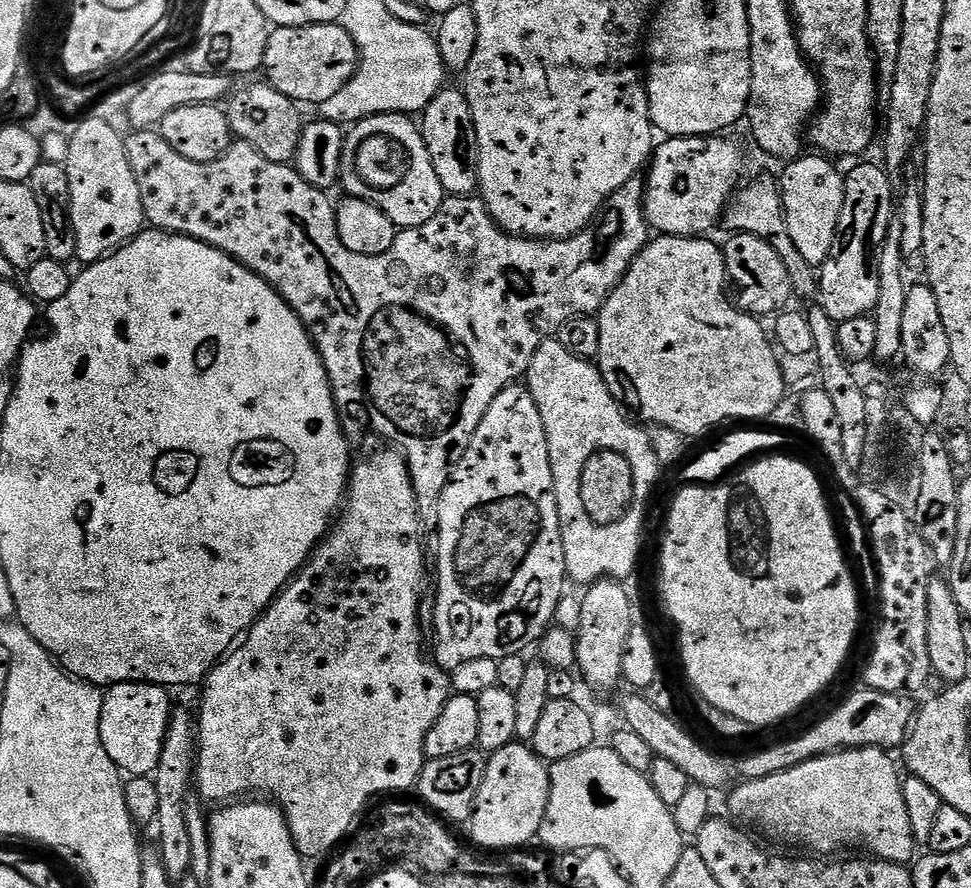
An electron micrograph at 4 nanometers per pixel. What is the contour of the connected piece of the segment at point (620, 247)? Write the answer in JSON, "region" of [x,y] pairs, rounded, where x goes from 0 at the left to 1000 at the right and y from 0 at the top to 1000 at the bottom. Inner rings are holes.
{"region":[[[136,146],[128,153],[128,163],[130,164],[130,178],[134,178],[134,191],[138,191],[138,205],[142,205],[142,218],[146,218],[146,236],[148,238],[148,247],[158,258],[167,261],[182,261],[184,266],[195,266],[201,270],[212,273],[216,277],[220,277],[225,282],[229,282],[237,291],[241,291],[249,300],[253,300],[262,309],[269,311],[277,322],[283,327],[284,330],[290,334],[295,341],[303,349],[303,354],[307,354],[307,358],[312,363],[314,372],[319,376],[319,381],[323,385],[323,390],[327,394],[327,399],[332,403],[334,414],[338,418],[338,429],[342,431],[342,443],[346,449],[346,458],[358,464],[363,468],[372,468],[389,490],[395,495],[401,495],[403,503],[411,508],[412,512],[416,515],[416,519],[420,521],[420,533],[424,539],[426,547],[426,556],[428,557],[428,566],[433,569],[434,573],[441,574],[448,570],[453,563],[453,557],[458,547],[461,546],[461,541],[465,536],[465,526],[473,520],[476,511],[480,511],[480,502],[484,502],[484,493],[488,489],[488,484],[492,484],[492,480],[496,475],[496,471],[501,471],[501,462],[505,462],[505,453],[509,453],[509,448],[513,448],[513,444],[517,444],[517,439],[523,432],[532,431],[543,420],[546,408],[550,403],[550,399],[554,394],[554,390],[558,390],[562,383],[567,383],[573,377],[582,363],[592,356],[610,356],[617,352],[618,346],[624,340],[624,336],[634,325],[634,319],[645,309],[647,301],[653,295],[653,291],[667,276],[669,269],[669,258],[667,255],[667,247],[663,240],[663,209],[664,204],[656,200],[645,205],[645,209],[637,212],[632,218],[628,218],[628,223],[622,233],[619,234],[617,243],[614,244],[612,251],[600,257],[598,261],[592,261],[590,266],[583,266],[580,270],[562,270],[559,268],[541,268],[535,264],[528,264],[519,260],[514,252],[511,251],[510,245],[503,240],[502,232],[498,231],[497,224],[491,223],[489,220],[485,221],[462,221],[458,220],[455,232],[451,236],[451,241],[447,241],[447,245],[443,245],[443,250],[439,250],[433,257],[418,257],[409,260],[408,271],[395,286],[389,286],[387,289],[375,289],[373,286],[361,285],[360,282],[352,275],[349,268],[348,255],[346,253],[346,233],[344,225],[341,225],[339,217],[332,212],[324,212],[319,209],[319,205],[315,205],[315,200],[311,200],[305,194],[301,185],[287,185],[286,182],[278,182],[278,178],[274,178],[274,173],[270,173],[266,169],[262,169],[262,164],[250,160],[240,161],[238,167],[233,169],[233,173],[229,178],[225,178],[220,182],[196,182],[196,178],[187,178],[187,173],[183,173],[183,169],[179,169],[179,164],[175,164],[175,160],[171,160],[171,155],[165,153],[164,148],[161,146]]]}

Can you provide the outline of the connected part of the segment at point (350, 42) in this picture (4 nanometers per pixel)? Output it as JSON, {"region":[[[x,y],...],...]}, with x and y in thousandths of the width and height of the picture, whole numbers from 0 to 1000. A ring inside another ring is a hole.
{"region":[[[316,27],[310,32],[281,30],[276,38],[274,61],[270,78],[275,93],[282,101],[295,106],[306,118],[322,117],[329,119],[336,110],[344,110],[352,97],[367,81],[371,59],[367,55],[365,43],[355,34],[354,28]]]}

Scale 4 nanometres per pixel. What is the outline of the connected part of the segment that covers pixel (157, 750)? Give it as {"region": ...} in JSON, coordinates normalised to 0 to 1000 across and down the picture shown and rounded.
{"region":[[[116,770],[107,779],[103,830],[125,870],[152,876],[160,869],[179,796],[173,779],[164,770]]]}

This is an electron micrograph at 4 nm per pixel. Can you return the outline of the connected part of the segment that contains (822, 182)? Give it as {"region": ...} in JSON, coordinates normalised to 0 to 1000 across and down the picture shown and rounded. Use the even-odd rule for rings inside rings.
{"region":[[[828,173],[808,184],[807,195],[801,198],[801,206],[814,268],[818,268],[818,277],[822,277],[822,283],[826,285],[826,291],[830,291],[830,295],[843,300],[851,295],[859,277],[863,245],[867,241],[867,227],[869,226],[870,195],[864,194],[857,186],[860,184],[856,179],[844,173],[839,175]]]}

